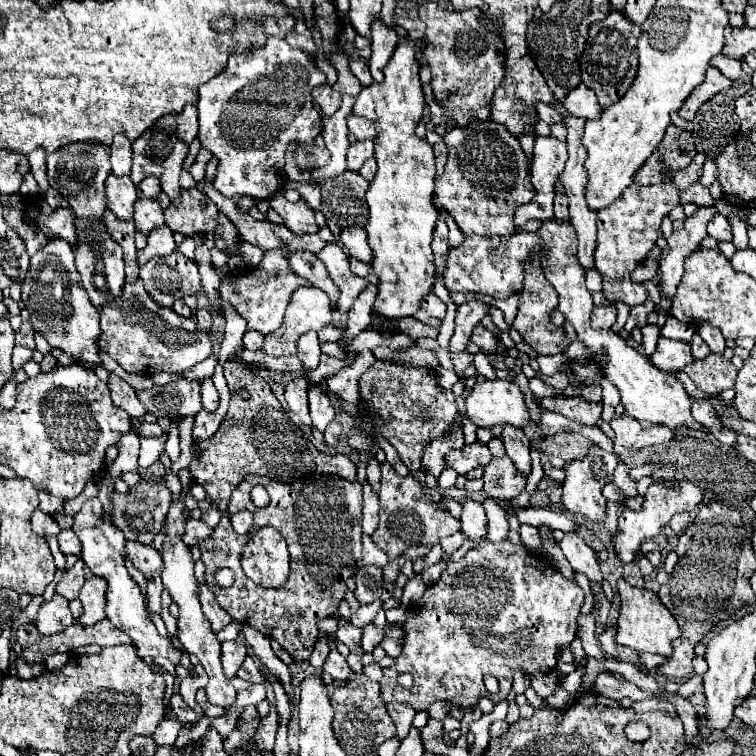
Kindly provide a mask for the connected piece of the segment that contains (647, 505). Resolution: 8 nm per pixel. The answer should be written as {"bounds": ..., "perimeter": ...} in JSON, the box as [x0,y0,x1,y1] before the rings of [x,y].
{"bounds":[612,481,702,563],"perimeter":[[[682,481],[682,483],[678,483],[678,485],[672,487],[672,489],[662,487],[662,485],[658,485],[658,483],[650,485],[648,491],[646,491],[646,495],[644,495],[644,503],[642,503],[642,507],[640,507],[638,511],[632,511],[632,509],[628,509],[628,507],[622,507],[622,511],[620,511],[618,531],[616,531],[616,535],[612,537],[612,549],[614,549],[616,557],[618,557],[622,563],[634,561],[634,557],[636,557],[642,541],[656,537],[656,535],[660,533],[660,529],[672,519],[672,515],[682,513],[682,511],[692,511],[700,501],[702,501],[702,491],[700,491],[696,485],[688,483],[688,481]]]}

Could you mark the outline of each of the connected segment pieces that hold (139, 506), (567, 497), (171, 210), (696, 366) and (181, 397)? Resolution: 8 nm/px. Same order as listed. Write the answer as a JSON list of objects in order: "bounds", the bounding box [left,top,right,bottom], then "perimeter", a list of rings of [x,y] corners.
[{"bounds":[110,479,170,545],"perimeter":[[[142,479],[140,483],[136,483],[134,487],[128,489],[128,493],[118,493],[112,491],[110,493],[110,501],[112,501],[112,521],[114,525],[124,533],[124,537],[128,541],[138,541],[144,545],[152,545],[154,537],[162,531],[168,509],[170,509],[170,489],[166,487],[164,481],[146,481]]]},{"bounds":[562,455,618,523],"perimeter":[[[588,455],[584,459],[576,459],[566,463],[566,479],[564,479],[564,493],[562,493],[562,503],[564,507],[580,515],[592,523],[602,523],[606,519],[606,499],[602,495],[602,487],[612,481],[612,473],[618,465],[616,455]]]},{"bounds":[164,187,218,237],"perimeter":[[[196,187],[182,191],[180,197],[172,201],[164,211],[166,225],[186,237],[214,233],[218,225],[218,215],[218,207]]]},{"bounds":[684,353,738,395],"perimeter":[[[710,353],[706,359],[688,365],[684,373],[708,395],[718,395],[724,389],[732,389],[738,375],[732,361],[714,353]]]},{"bounds":[138,379,202,417],"perimeter":[[[178,379],[162,387],[138,391],[138,399],[156,417],[194,417],[202,409],[198,379]]]}]

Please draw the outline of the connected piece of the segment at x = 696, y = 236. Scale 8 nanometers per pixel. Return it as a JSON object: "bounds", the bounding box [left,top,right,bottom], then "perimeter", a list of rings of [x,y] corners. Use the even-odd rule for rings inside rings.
{"bounds":[658,207,714,299],"perimeter":[[[700,207],[692,217],[686,219],[682,231],[674,231],[668,237],[668,245],[660,255],[662,277],[658,281],[660,293],[666,299],[676,295],[676,287],[684,273],[684,259],[700,247],[700,241],[708,235],[706,225],[714,215],[714,207]]]}

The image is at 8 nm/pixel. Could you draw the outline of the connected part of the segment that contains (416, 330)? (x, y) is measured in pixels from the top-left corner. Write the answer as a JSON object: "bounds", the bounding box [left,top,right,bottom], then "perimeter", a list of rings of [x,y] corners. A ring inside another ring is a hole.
{"bounds":[396,317,438,341],"perimeter":[[[414,317],[398,319],[398,321],[396,321],[396,327],[398,327],[400,333],[410,335],[414,341],[420,339],[420,337],[434,337],[434,339],[438,337],[438,329],[436,329],[436,327],[430,327],[430,325],[422,323],[422,321],[414,319]]]}

